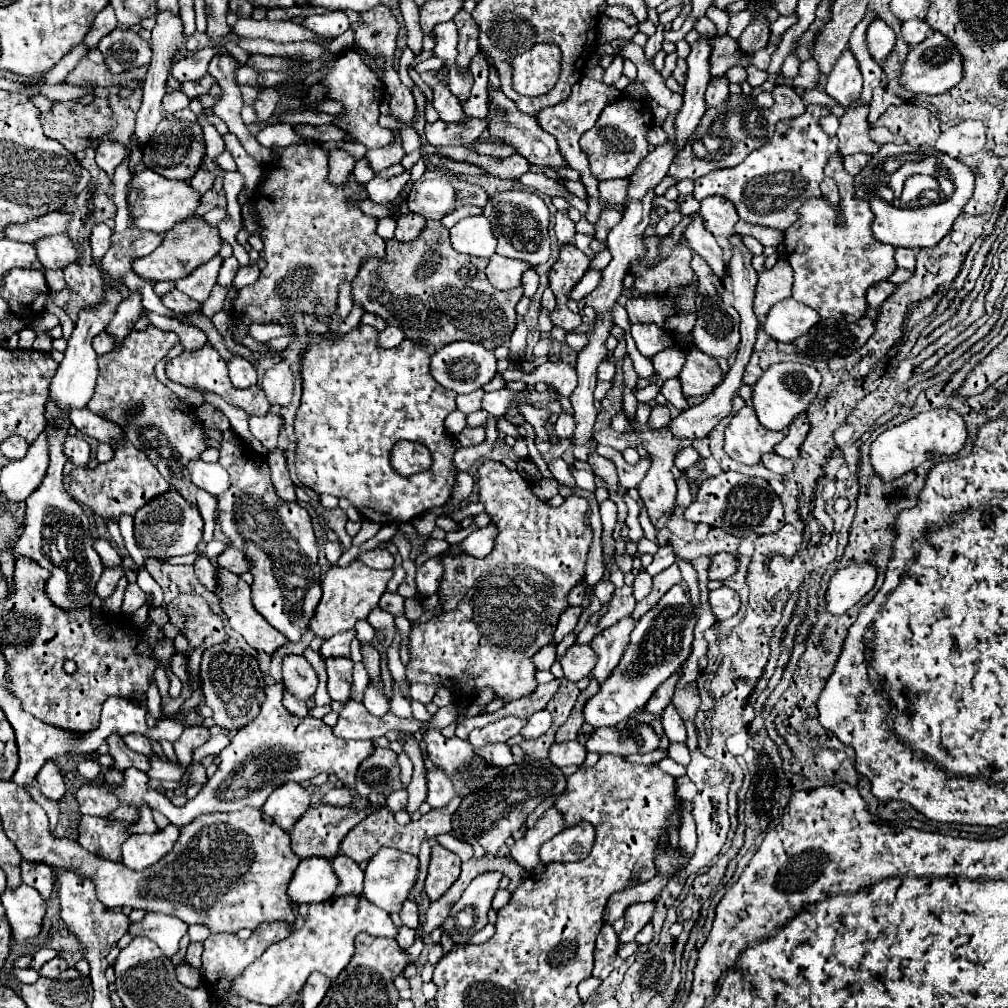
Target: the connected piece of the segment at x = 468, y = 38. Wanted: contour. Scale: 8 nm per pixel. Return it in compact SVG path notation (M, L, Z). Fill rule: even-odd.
M460 10L454 16L454 24L458 26L458 56L456 56L456 68L462 74L466 74L466 72L470 72L468 64L470 64L472 56L478 54L478 24L474 22L474 18L466 10Z

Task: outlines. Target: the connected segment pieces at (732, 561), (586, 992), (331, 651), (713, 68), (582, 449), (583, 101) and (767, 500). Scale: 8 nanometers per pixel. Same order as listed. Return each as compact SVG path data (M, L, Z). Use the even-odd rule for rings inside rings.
M720 552L710 556L708 566L708 578L710 580L726 580L736 572L736 558L728 552Z
M590 976L586 982L580 982L580 984L578 984L580 1000L582 1000L582 1002L586 1002L586 1000L588 1000L588 996L590 996L598 986L600 986L600 982L602 982L602 980L600 980L600 978L594 978L594 976Z
M342 632L342 634L336 634L332 638L328 638L322 646L320 646L320 654L324 658L330 658L330 656L344 656L348 658L350 656L350 640L356 636L356 632Z
M716 36L712 42L712 56L710 56L710 74L712 76L722 76L726 70L734 64L750 66L752 56L746 56L740 52L738 42L730 36Z
M591 442L588 445L574 445L573 456L582 462L586 462L588 456L596 450L597 442Z
M582 78L578 84L574 84L572 88L572 94L562 100L562 104L556 104L556 106L548 106L548 108L542 108L538 114L536 114L536 120L540 124L540 128L548 134L552 134L556 140L558 140L558 148L564 156L564 160L582 174L582 184L586 186L586 192L588 192L588 211L585 215L585 219L595 224L600 217L602 206L600 204L600 198L598 198L598 180L594 180L592 172L590 172L590 164L586 164L586 156L582 156L580 148L578 148L578 140L580 136L594 126L594 122L598 120L598 112L602 112L602 108L606 104L610 104L610 100L614 100L614 96L620 96L620 92L614 88L614 86L608 86L604 82L596 82L596 80L590 80L590 78Z
M722 472L720 476L714 476L704 480L698 486L696 498L686 508L684 518L690 522L704 522L712 528L720 528L724 532L730 532L734 536L746 536L750 532L762 536L778 532L784 526L784 514L782 514L782 502L772 492L770 484L762 478L750 478L738 472Z

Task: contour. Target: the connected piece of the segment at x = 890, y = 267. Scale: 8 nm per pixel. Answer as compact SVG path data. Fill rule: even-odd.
M838 152L828 158L828 162L824 166L824 174L836 180L836 186L840 192L840 204L834 206L824 196L808 198L798 210L800 218L784 234L786 236L784 238L784 252L786 252L786 258L792 266L792 270L794 270L792 296L798 302L816 310L820 318L844 318L846 322L854 322L854 320L860 320L864 316L866 288L870 288L870 284L876 284L878 280L886 280L896 270L894 246L878 244L878 240L874 240L874 236L870 236L870 220L872 220L870 204L866 204L866 200L860 200L854 196L852 176L848 176L848 172L844 170L842 156ZM840 216L844 218L844 224L838 224Z

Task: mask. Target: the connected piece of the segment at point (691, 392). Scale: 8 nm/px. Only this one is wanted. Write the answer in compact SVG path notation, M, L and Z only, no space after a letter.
M676 340L676 346L686 352L686 362L682 366L682 372L678 374L684 396L696 398L702 394L710 394L724 380L724 374L718 362L712 356L698 350L696 346L682 344L678 340Z

